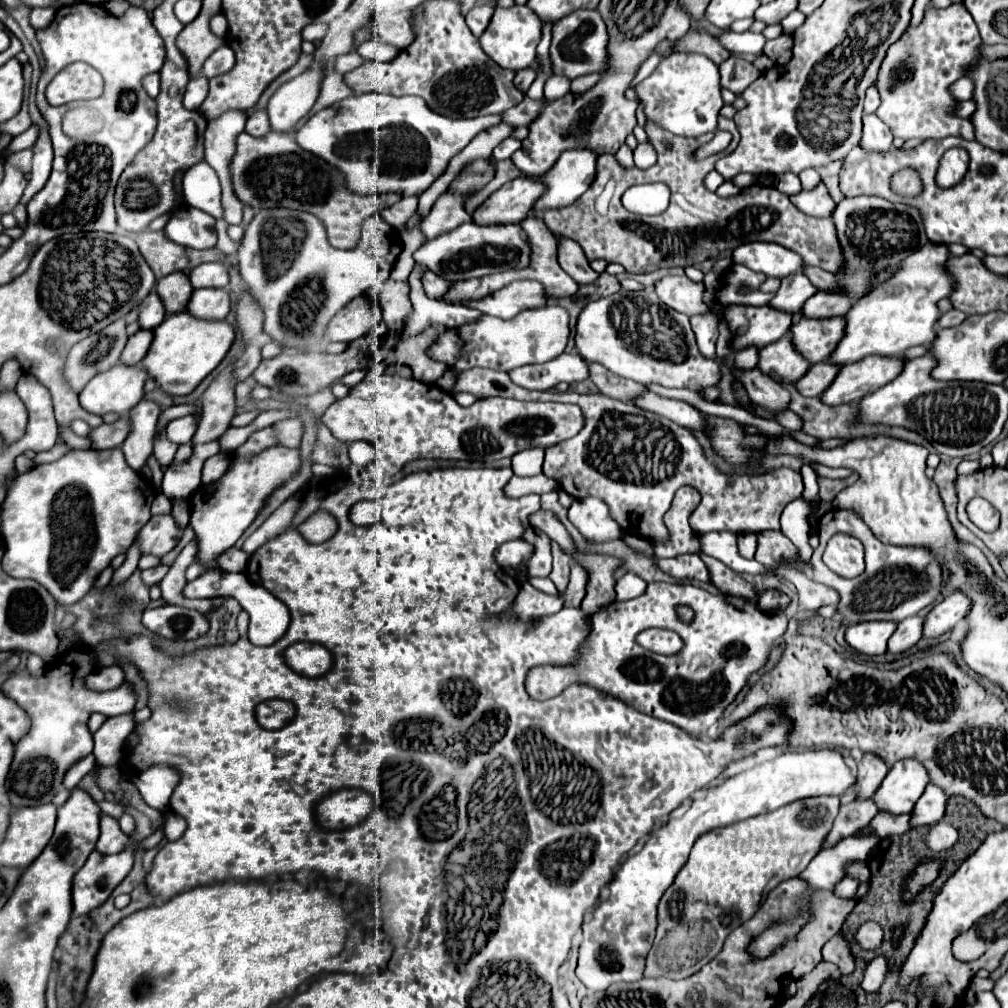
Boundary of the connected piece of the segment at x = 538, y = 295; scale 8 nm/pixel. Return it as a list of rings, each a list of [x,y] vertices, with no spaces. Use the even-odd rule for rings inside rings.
[[[520,280],[480,300],[464,302],[464,306],[468,308],[474,308],[482,314],[504,318],[504,320],[522,312],[522,308],[540,308],[542,304],[546,304],[546,290],[536,280]]]

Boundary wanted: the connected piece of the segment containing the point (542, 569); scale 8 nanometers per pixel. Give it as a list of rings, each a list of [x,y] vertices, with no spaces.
[[[528,526],[522,540],[534,545],[534,552],[526,562],[526,577],[517,573],[517,578],[523,581],[530,577],[548,577],[552,569],[551,539],[544,532]]]

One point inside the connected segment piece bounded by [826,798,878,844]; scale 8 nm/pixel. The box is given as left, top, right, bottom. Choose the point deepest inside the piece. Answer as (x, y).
(852, 817)

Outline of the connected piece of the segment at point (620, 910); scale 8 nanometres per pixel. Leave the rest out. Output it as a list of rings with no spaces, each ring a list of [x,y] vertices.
[[[802,750],[802,752],[788,752],[776,760],[764,762],[760,766],[754,766],[750,770],[744,770],[736,776],[726,778],[724,784],[718,788],[712,788],[706,798],[698,798],[692,802],[692,808],[682,816],[668,820],[662,828],[658,828],[652,838],[646,842],[646,846],[636,854],[628,856],[622,864],[620,870],[616,872],[616,878],[610,882],[610,898],[602,902],[594,910],[594,918],[584,924],[584,940],[580,944],[580,956],[578,956],[578,968],[576,974],[580,982],[590,990],[590,992],[600,992],[606,990],[614,982],[638,982],[644,976],[644,966],[646,966],[646,956],[652,948],[654,936],[656,936],[656,910],[662,894],[670,888],[674,882],[678,870],[686,864],[688,854],[692,850],[692,844],[700,834],[710,832],[712,828],[718,826],[728,826],[764,812],[772,812],[780,806],[786,806],[790,802],[802,800],[802,798],[812,798],[812,796],[842,796],[848,788],[856,784],[856,776],[852,770],[846,766],[842,754],[838,750]]]

